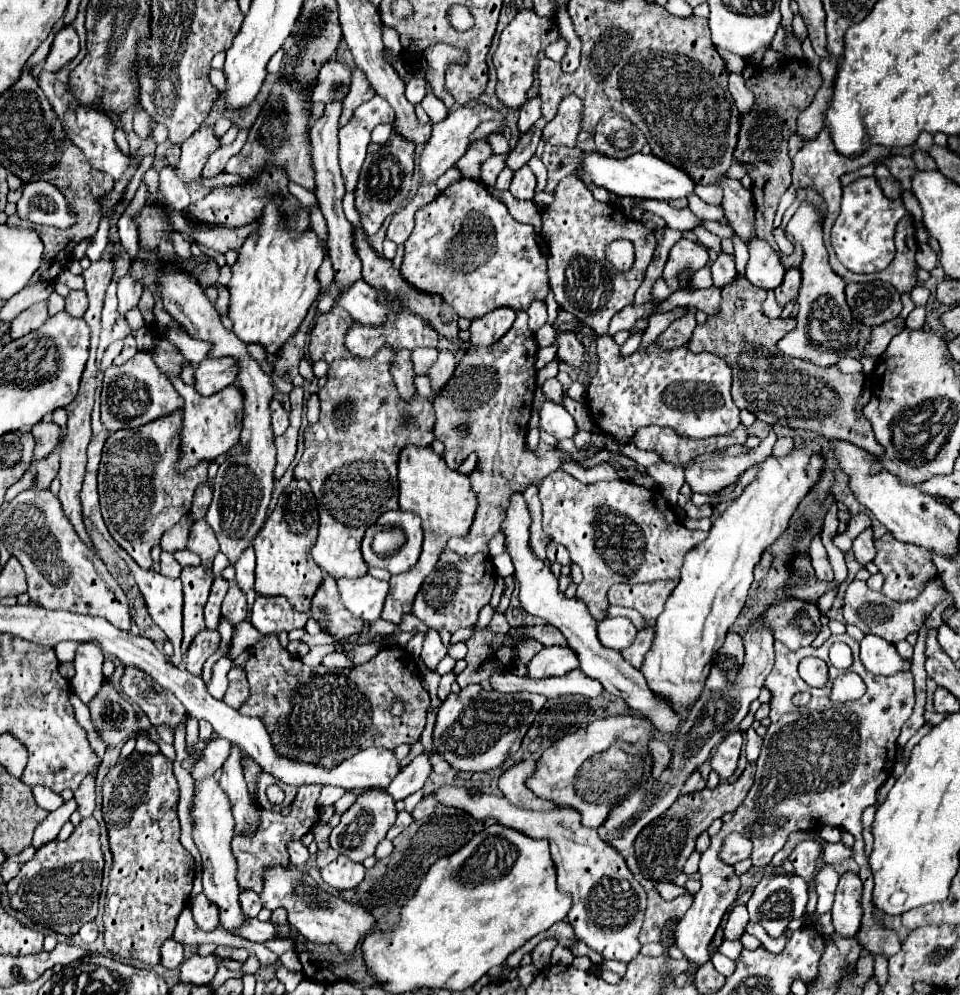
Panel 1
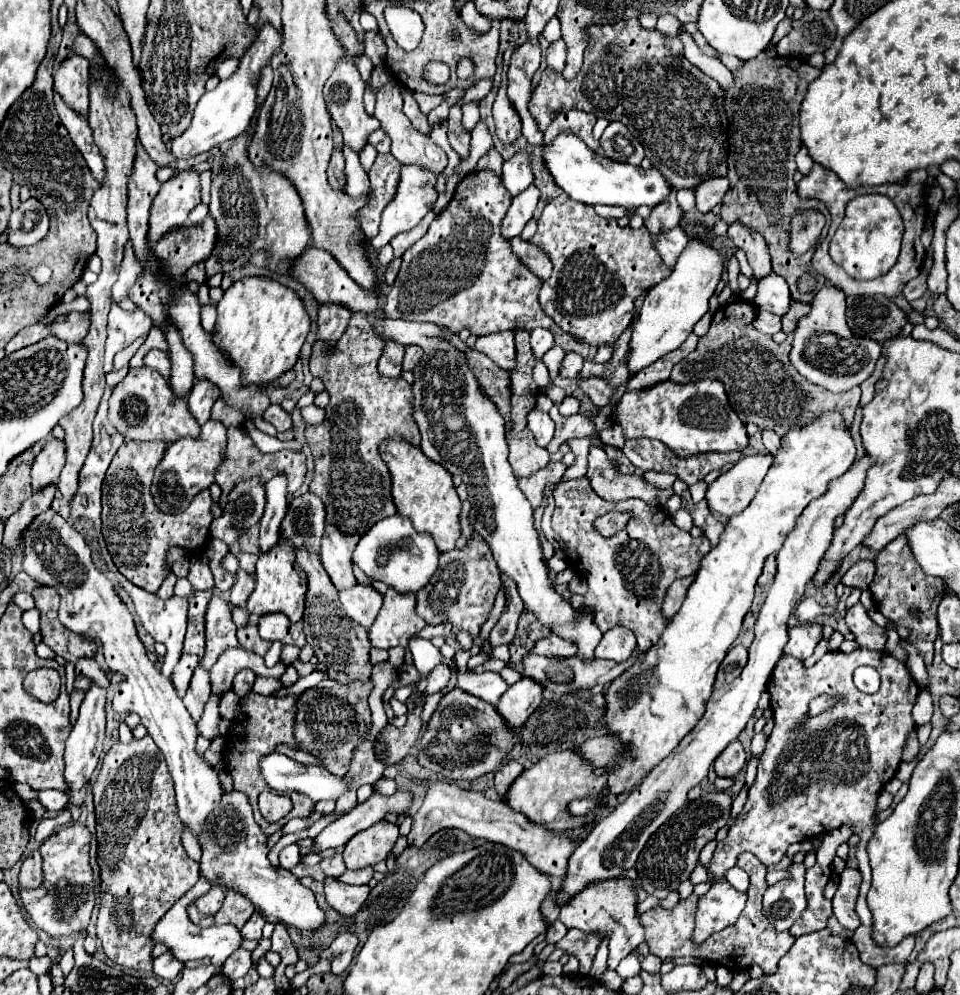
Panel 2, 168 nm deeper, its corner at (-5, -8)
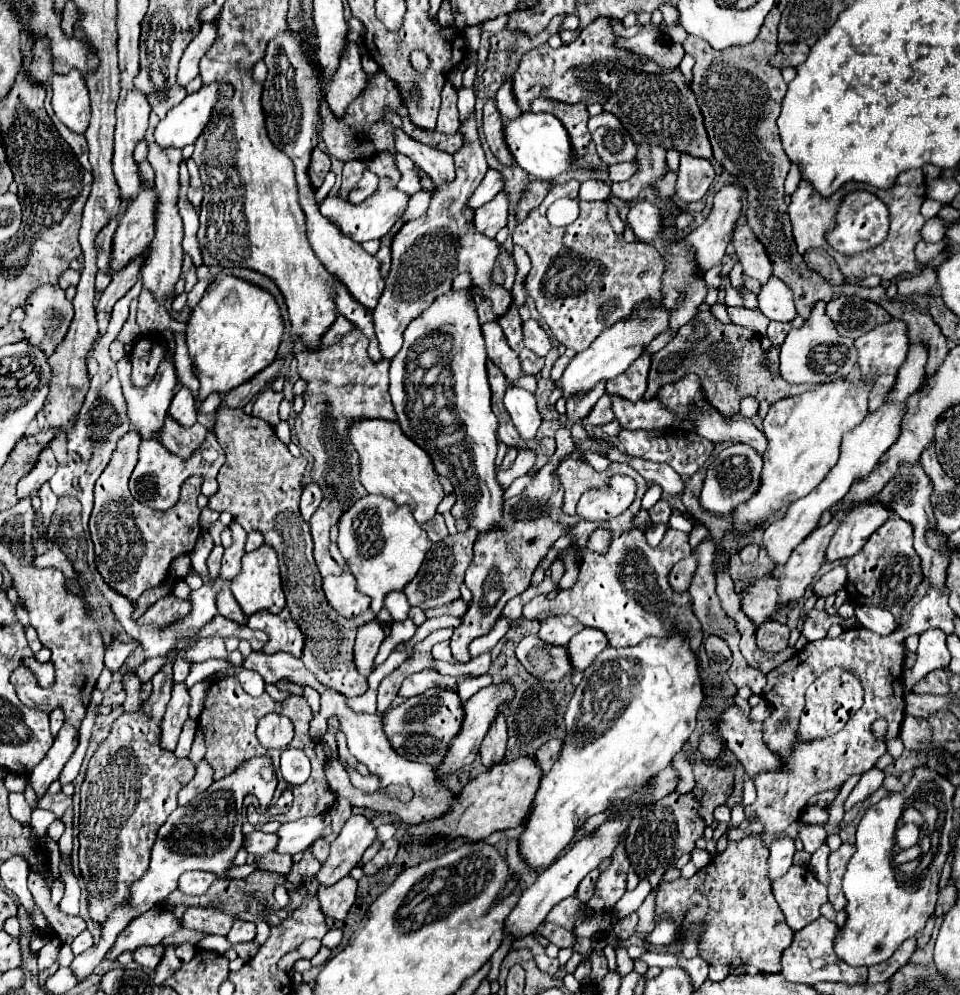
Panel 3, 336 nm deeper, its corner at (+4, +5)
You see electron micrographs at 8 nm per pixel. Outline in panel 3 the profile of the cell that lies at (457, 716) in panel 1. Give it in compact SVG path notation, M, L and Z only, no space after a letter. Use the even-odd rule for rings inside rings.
M434 687L386 711L382 717L382 729L386 737L390 737L390 745L394 745L394 751L406 757L408 761L438 765L442 763L448 743L460 731L462 717L464 717L464 709L462 709L460 697L452 689L440 691L438 687Z

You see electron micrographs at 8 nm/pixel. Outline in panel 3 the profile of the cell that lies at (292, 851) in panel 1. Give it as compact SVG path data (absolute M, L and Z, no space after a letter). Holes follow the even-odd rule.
M252 831L248 835L244 835L242 847L250 853L250 855L262 855L262 853L270 853L274 851L274 843L278 841L276 835L266 835L262 831Z

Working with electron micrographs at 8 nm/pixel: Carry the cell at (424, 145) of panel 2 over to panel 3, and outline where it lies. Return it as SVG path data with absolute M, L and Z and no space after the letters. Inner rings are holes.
M398 129L394 135L396 135L396 151L410 157L414 165L422 169L436 187L454 179L452 155L410 139L408 135L404 135L402 129Z

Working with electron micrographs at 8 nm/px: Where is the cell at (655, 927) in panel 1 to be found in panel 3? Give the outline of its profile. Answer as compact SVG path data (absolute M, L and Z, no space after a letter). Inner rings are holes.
M746 837L738 843L728 843L728 849L718 855L710 865L700 869L692 879L676 879L676 881L662 881L658 885L658 895L656 895L656 915L670 913L674 923L678 925L680 931L688 929L692 923L688 921L704 921L704 933L700 937L698 945L698 955L708 963L708 965L752 965L758 967L762 973L780 973L780 957L784 949L790 947L794 933L784 921L784 915L772 895L770 889L770 879L766 877L768 873L768 849L762 843L762 837Z

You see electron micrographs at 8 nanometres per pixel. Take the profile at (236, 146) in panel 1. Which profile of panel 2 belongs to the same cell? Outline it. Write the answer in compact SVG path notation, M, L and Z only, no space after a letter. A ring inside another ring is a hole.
M211 170L204 171L200 174L201 202L205 204L210 203L211 175L212 175Z

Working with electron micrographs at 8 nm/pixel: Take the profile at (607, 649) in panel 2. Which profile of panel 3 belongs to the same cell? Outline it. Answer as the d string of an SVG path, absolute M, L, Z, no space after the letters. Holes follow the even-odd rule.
M590 627L582 629L566 645L568 657L572 661L572 669L574 671L584 671L604 647L608 647L608 641L606 641L606 635L602 631L590 629Z

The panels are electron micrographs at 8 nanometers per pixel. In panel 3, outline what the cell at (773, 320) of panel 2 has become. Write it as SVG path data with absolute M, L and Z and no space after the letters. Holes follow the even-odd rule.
M728 307L728 315L730 315L734 325L746 327L746 329L754 331L760 337L766 335L766 327L768 327L770 321L758 309L752 311L752 309L746 309L746 307Z

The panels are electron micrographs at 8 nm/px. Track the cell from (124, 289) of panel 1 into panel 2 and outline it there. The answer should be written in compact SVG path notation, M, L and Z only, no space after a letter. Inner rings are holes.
M127 242L127 244L125 244L125 258L123 258L121 272L119 272L119 280L117 280L115 286L113 286L113 298L115 298L115 302L127 298L127 290L139 280L139 274L143 274L143 266L141 266L141 262L135 258L131 242Z

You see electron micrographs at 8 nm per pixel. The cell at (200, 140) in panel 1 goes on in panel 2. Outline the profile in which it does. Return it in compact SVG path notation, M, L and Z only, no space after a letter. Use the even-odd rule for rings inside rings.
M193 168L181 170L169 182L165 182L155 196L149 222L149 246L171 228L187 224L187 214L201 202L199 172Z

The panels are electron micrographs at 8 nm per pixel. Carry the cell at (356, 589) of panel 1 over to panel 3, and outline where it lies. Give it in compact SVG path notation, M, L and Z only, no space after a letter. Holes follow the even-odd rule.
M342 573L338 577L324 577L322 591L332 609L336 609L342 617L356 617L370 607L370 599L356 591L356 581L350 573Z

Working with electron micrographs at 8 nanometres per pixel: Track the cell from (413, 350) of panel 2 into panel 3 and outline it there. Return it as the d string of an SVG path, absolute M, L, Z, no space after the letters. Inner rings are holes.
M470 113L460 123L458 131L464 137L464 145L454 153L456 179L452 183L438 187L430 199L428 211L422 217L404 223L402 229L392 239L392 269L390 275L386 277L386 289L376 309L372 311L380 353L386 359L392 359L400 351L402 333L406 325L414 317L418 317L434 301L434 297L448 293L452 289L452 279L458 273L466 271L472 275L474 287L480 287L484 291L484 297L492 301L496 315L506 313L506 309L512 303L512 293L492 281L492 271L498 257L498 243L480 233L474 233L474 227L470 223L474 211L466 209L468 197L480 185L488 169L484 151L478 141L476 115Z

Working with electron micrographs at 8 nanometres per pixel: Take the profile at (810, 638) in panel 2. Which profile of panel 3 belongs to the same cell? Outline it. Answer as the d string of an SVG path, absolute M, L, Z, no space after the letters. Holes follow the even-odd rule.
M766 621L756 631L756 645L766 653L778 653L788 647L788 635L790 635L788 625L778 621Z

